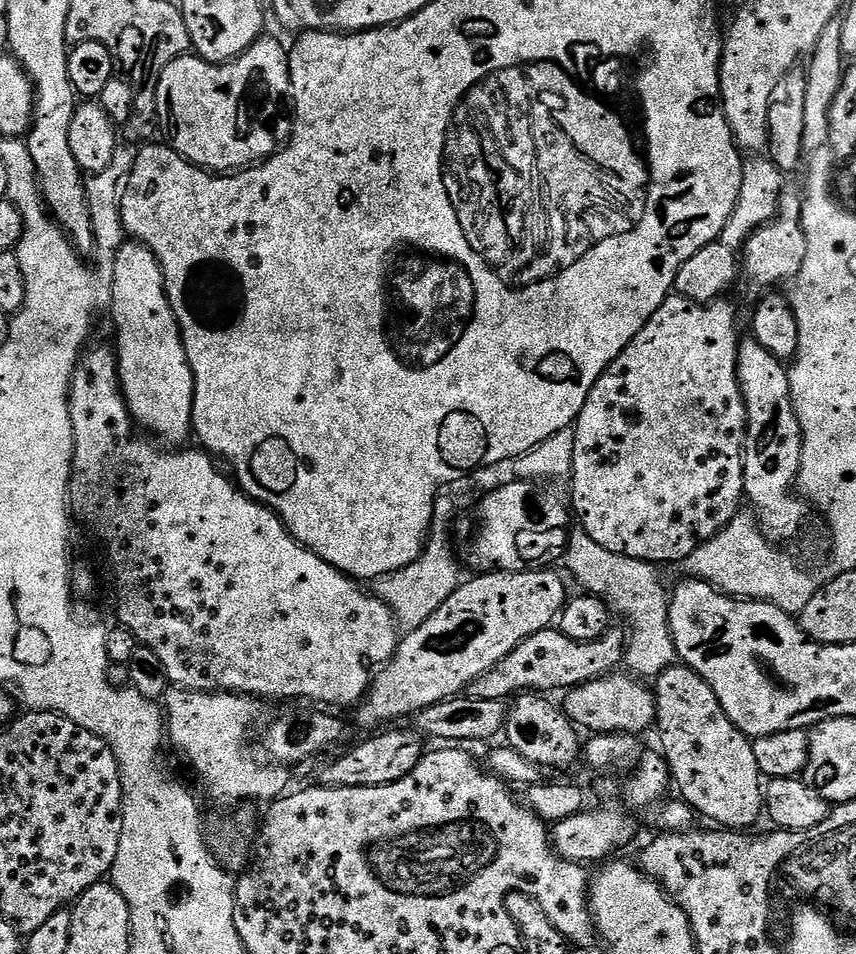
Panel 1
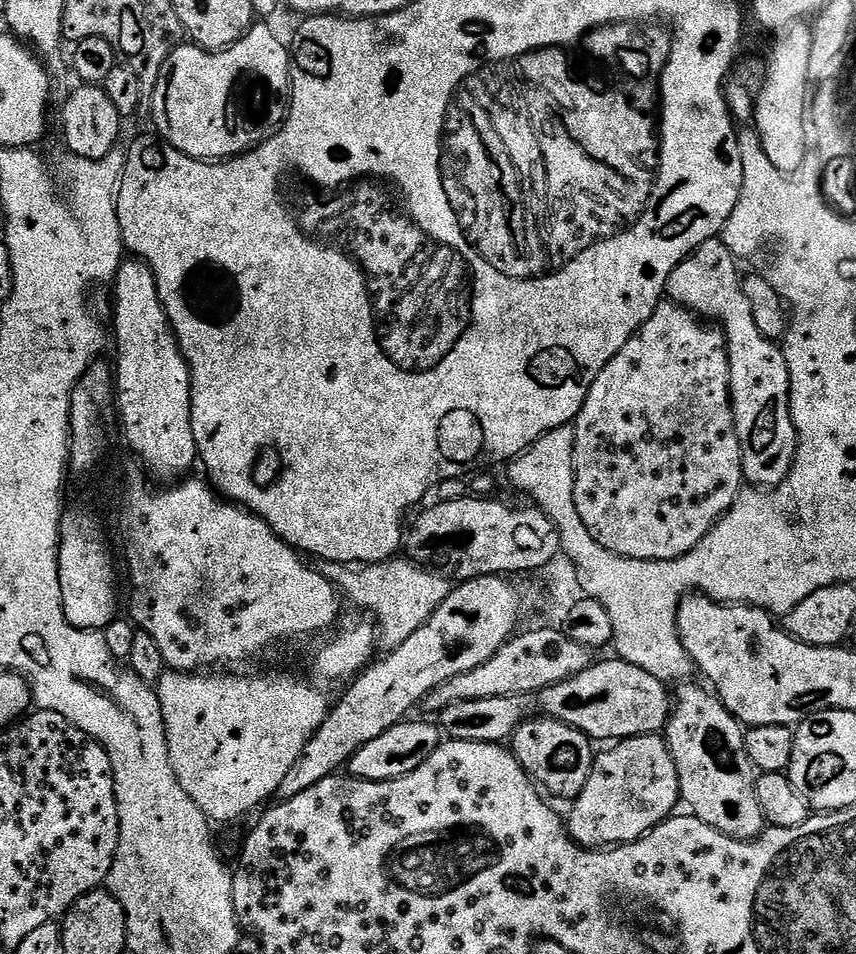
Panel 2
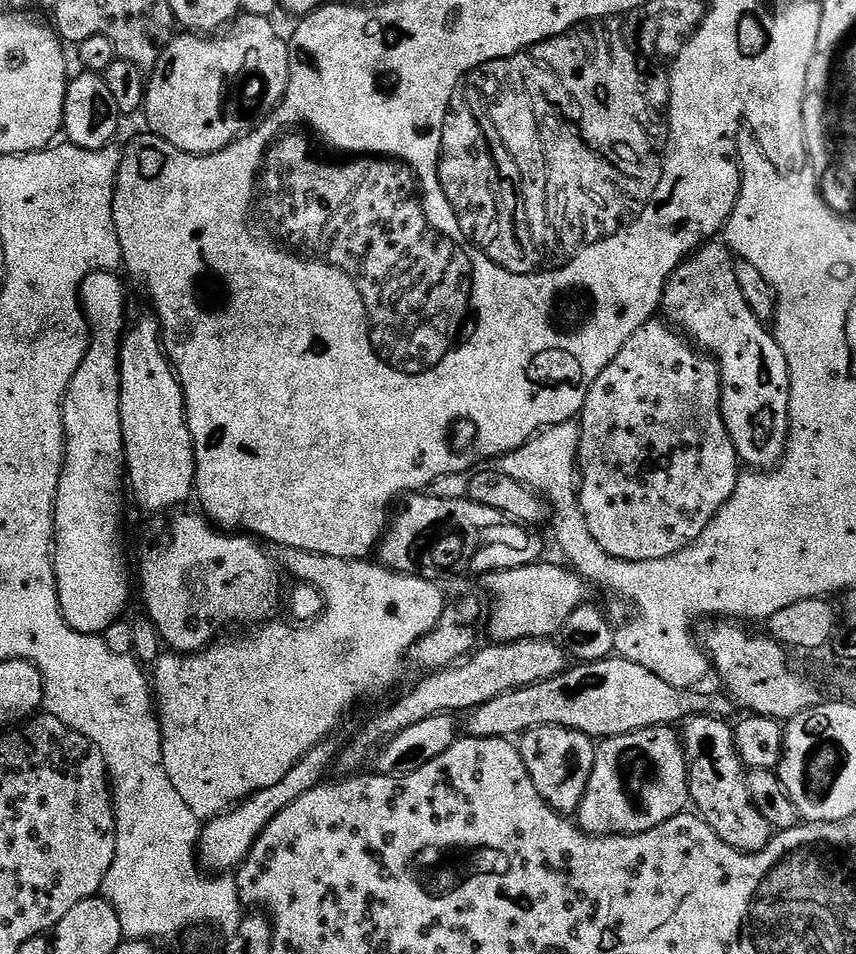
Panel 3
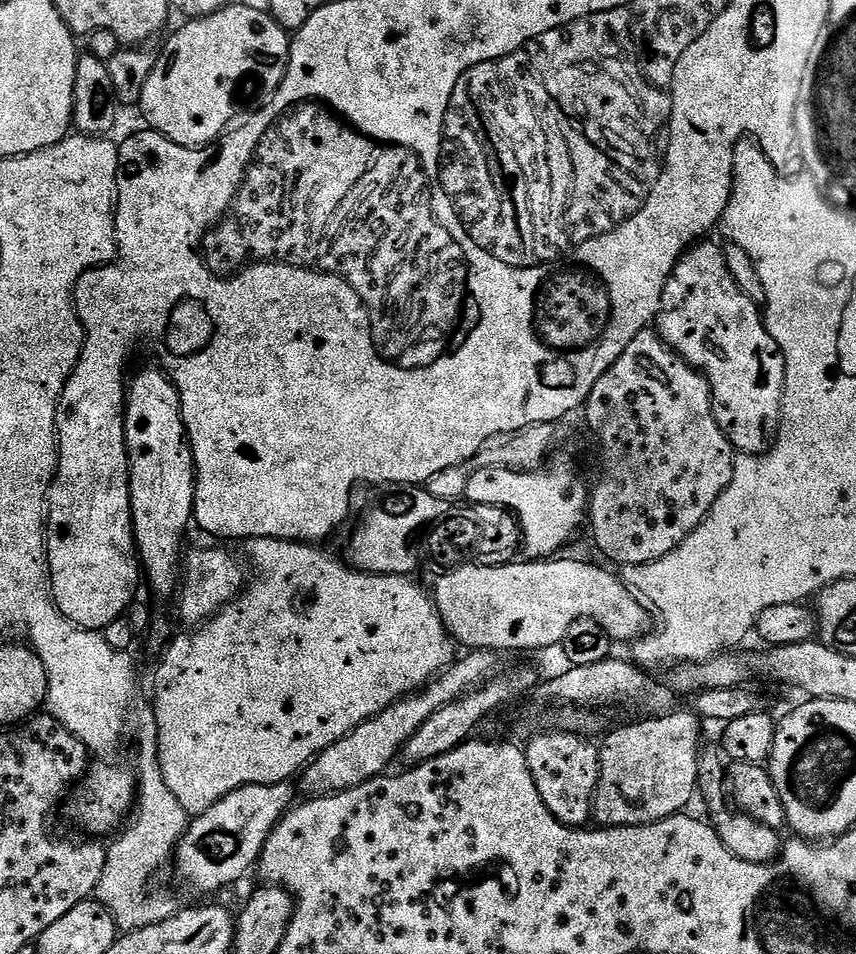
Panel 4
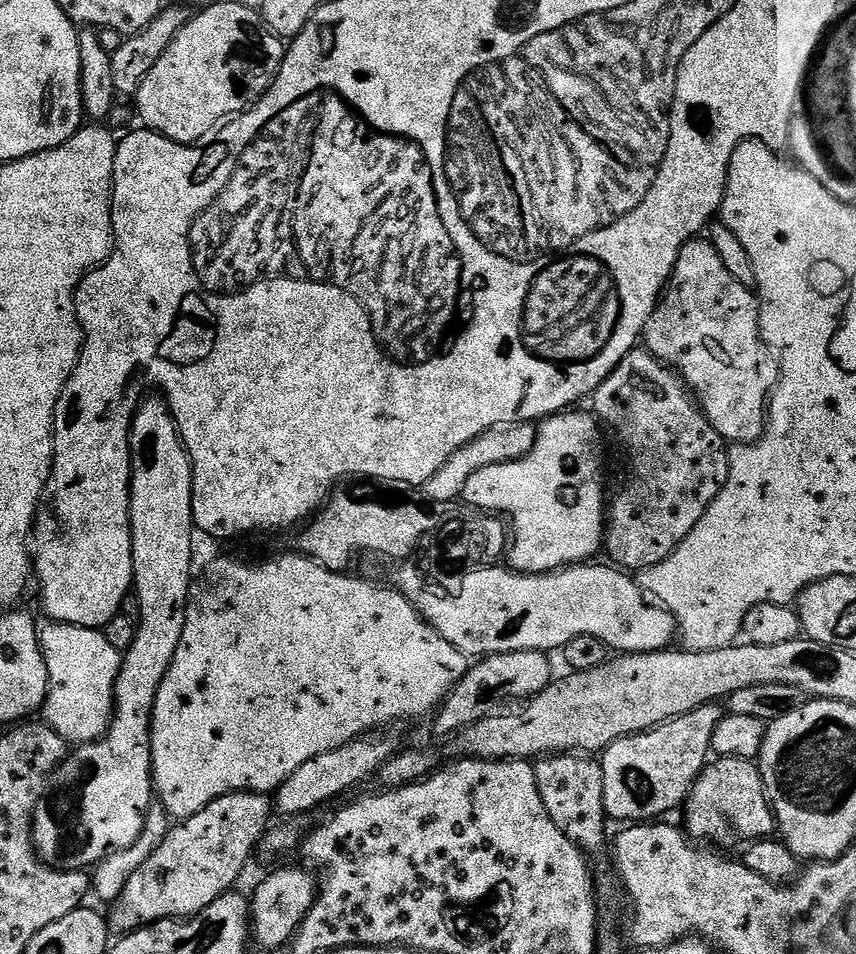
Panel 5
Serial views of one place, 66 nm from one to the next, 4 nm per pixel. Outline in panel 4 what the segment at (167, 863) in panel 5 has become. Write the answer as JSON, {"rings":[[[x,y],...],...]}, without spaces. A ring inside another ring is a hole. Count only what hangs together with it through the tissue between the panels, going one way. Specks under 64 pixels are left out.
{"rings":[[[288,782],[251,784],[226,794],[224,800],[214,802],[210,810],[189,823],[174,853],[177,874],[188,880],[196,892],[220,892],[238,883],[251,868],[253,871],[257,867],[266,838],[270,838],[276,823],[293,807],[295,796],[297,789]]]}

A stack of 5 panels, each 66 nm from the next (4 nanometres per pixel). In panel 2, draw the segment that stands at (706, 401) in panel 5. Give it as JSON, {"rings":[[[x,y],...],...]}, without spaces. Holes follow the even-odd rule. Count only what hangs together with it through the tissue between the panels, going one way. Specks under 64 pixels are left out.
{"rings":[[[713,238],[702,242],[684,261],[674,266],[668,279],[666,296],[671,303],[680,304],[689,312],[719,327],[728,346],[730,362],[730,394],[734,426],[738,430],[738,442],[744,455],[744,479],[760,490],[771,490],[790,474],[796,457],[796,427],[792,424],[788,401],[788,367],[781,345],[767,340],[754,322],[750,302],[744,293],[741,265],[736,255],[724,245],[723,239]]]}

